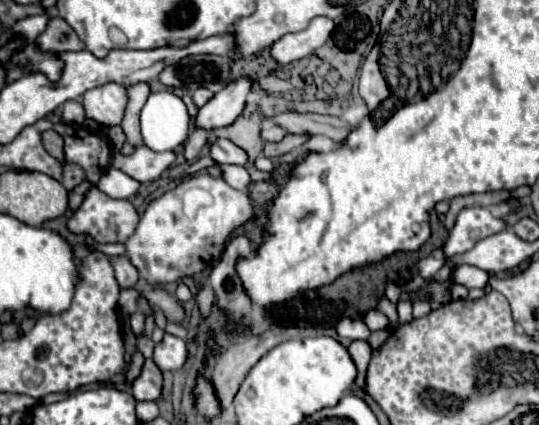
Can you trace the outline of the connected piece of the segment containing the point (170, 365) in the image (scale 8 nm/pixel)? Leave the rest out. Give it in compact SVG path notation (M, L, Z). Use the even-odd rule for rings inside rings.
M165 333L165 337L155 345L155 353L153 353L153 361L161 371L177 371L183 367L187 357L187 347L185 341Z

